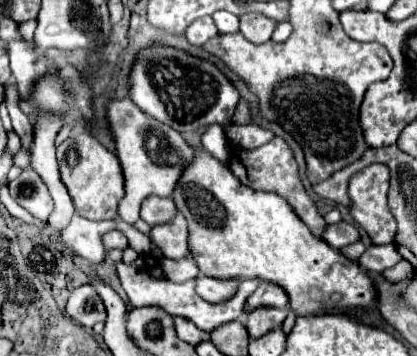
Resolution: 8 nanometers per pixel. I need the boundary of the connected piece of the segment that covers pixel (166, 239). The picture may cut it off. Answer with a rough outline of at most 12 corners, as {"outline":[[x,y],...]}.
{"outline":[[180,212],[152,226],[150,240],[168,258],[188,256],[188,226]]}

